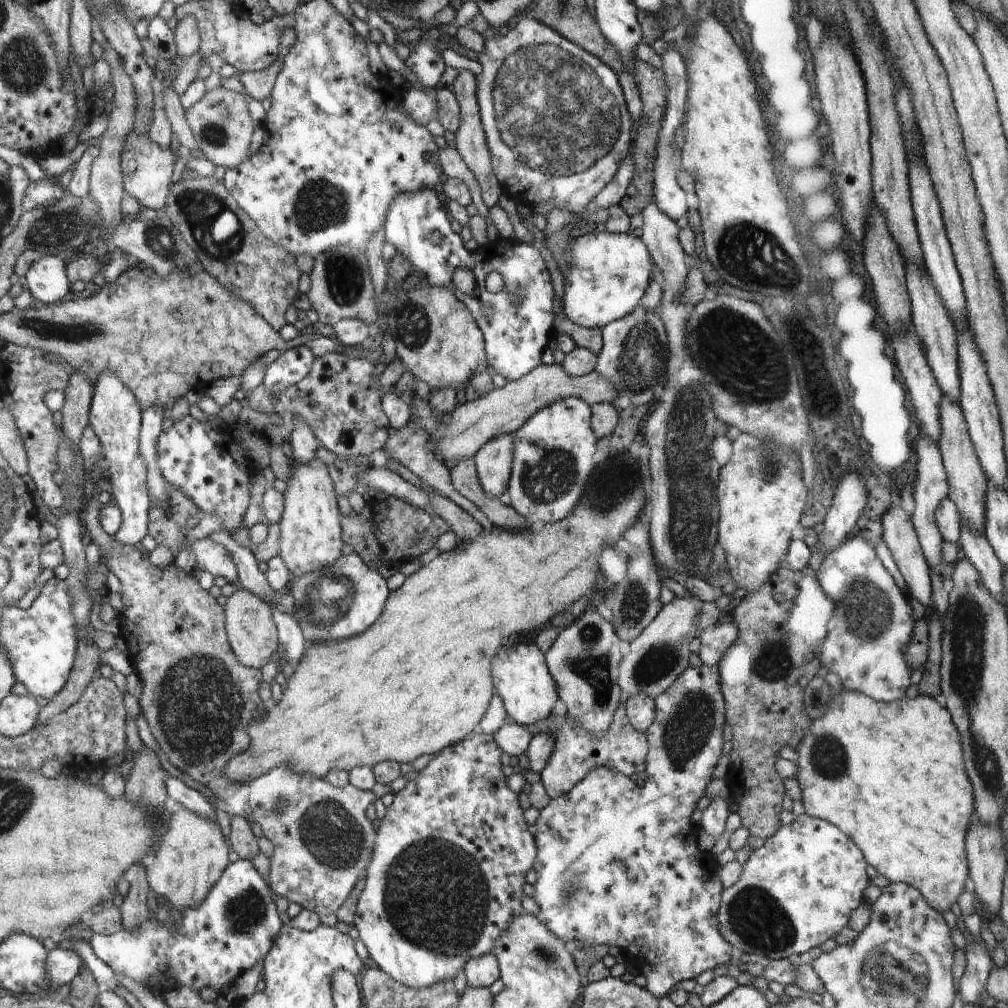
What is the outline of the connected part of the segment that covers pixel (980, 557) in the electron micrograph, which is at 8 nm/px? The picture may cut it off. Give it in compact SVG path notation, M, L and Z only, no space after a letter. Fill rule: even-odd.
M961 520L960 552L979 570L985 587L1003 604L1003 566L985 533L981 533Z

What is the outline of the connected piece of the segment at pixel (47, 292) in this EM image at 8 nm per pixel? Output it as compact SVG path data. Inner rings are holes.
M60 256L42 257L34 262L25 274L31 296L37 304L54 304L68 294L70 284Z

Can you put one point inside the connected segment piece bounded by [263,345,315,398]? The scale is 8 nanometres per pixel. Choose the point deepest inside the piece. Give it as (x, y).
(293, 365)

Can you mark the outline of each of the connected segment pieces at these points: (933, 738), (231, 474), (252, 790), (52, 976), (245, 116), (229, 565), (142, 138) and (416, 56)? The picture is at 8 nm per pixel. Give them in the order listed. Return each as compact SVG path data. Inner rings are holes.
M842 689L839 694L831 696L825 711L815 719L812 719L807 736L795 746L796 758L794 764L797 766L796 778L801 786L801 803L808 815L821 818L839 827L847 834L863 851L864 858L868 864L874 866L878 874L886 876L891 883L906 883L913 886L939 913L950 910L950 905L964 892L964 884L968 878L968 861L965 853L965 832L972 822L974 812L973 786L965 771L963 748L958 729L954 726L948 709L938 704L930 695L918 695L914 699L901 698L894 702L878 702L868 695L857 690Z
M190 414L178 419L167 431L162 431L157 440L157 463L168 486L181 488L204 512L215 510L222 520L222 529L230 533L242 526L249 505L248 459L240 452L230 430L215 429L208 423L194 419Z
M280 765L247 783L254 822L260 824L264 836L274 844L267 876L273 892L287 898L289 903L296 902L303 909L315 912L319 917L335 914L354 885L364 878L368 858L373 856L374 830L366 818L366 808L376 800L374 792L354 788L350 783L342 788L335 787L324 779L309 774L299 775L286 765Z
M60 947L50 950L47 962L50 992L74 980L84 966L85 960L76 951Z
M222 85L206 91L196 104L185 110L185 119L205 158L213 162L219 172L233 169L247 158L255 127L242 93L226 89Z
M204 538L194 540L188 547L196 556L196 570L207 570L214 577L222 576L233 586L240 584L236 562L223 544Z
M130 131L125 136L123 153L121 154L121 169L123 172L123 187L127 196L132 196L141 206L154 210L165 208L167 196L172 182L172 171L176 155L170 147L162 148L146 133Z
M437 27L428 30L406 60L406 68L417 74L420 86L430 89L440 85L440 76L444 72L442 58L434 50L434 45L440 40L440 34L441 32Z

